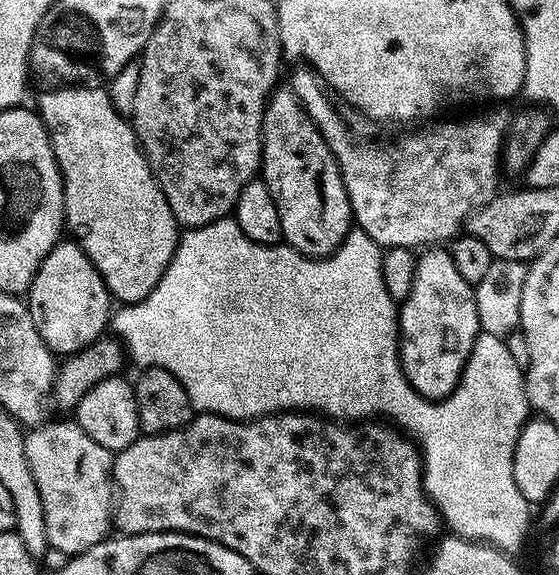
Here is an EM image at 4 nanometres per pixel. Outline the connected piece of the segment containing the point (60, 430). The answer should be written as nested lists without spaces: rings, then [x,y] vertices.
[[[49,421],[31,428],[24,436],[24,448],[42,496],[48,546],[71,557],[109,538],[114,523],[113,452],[102,449],[75,421]]]

